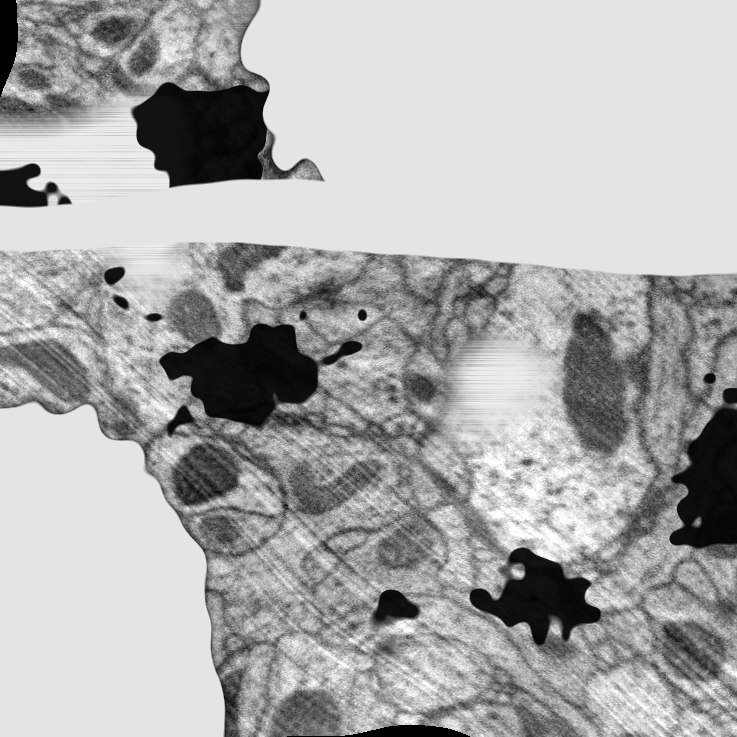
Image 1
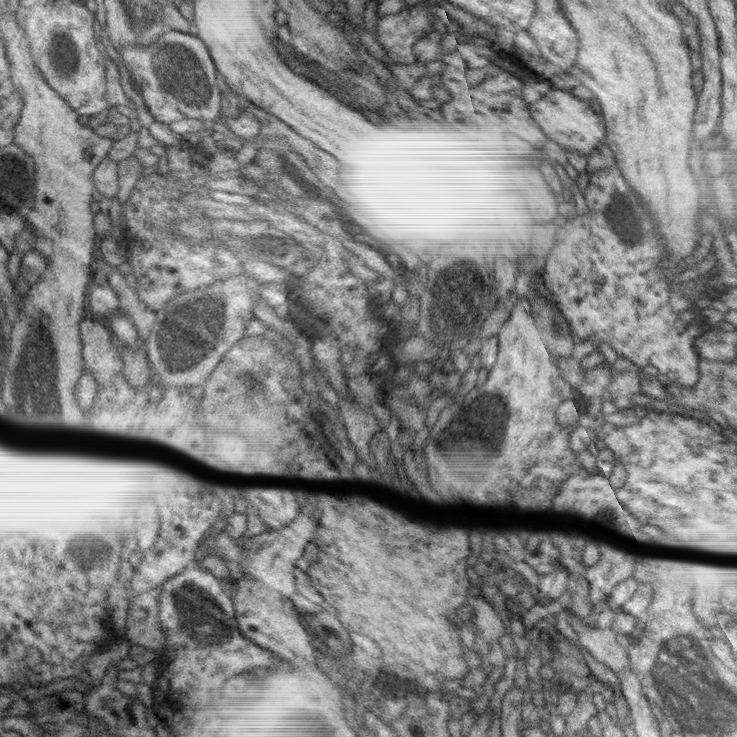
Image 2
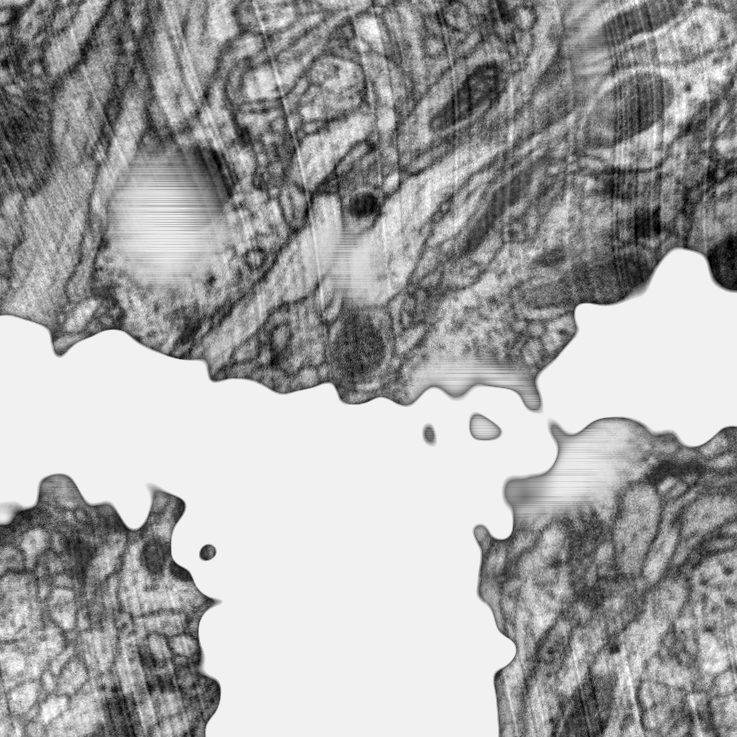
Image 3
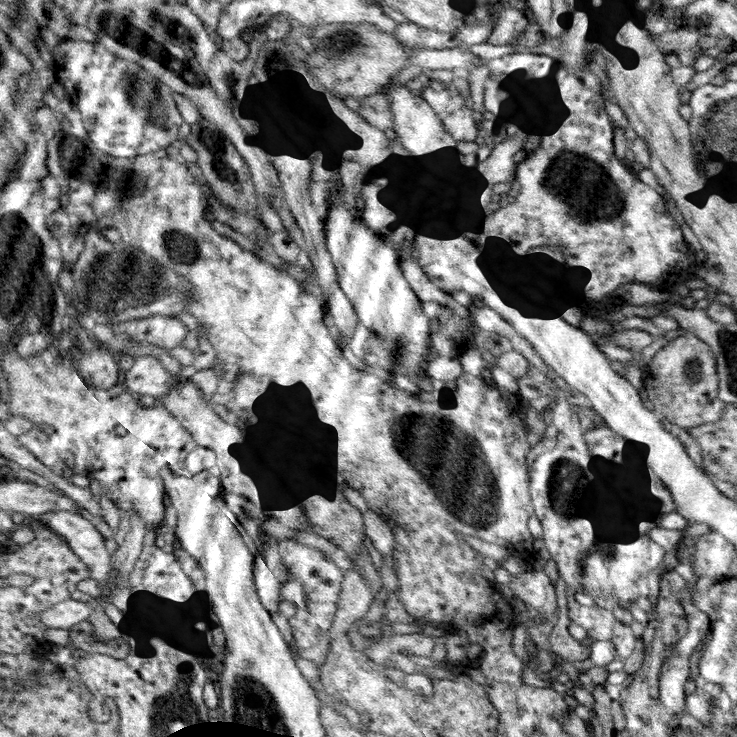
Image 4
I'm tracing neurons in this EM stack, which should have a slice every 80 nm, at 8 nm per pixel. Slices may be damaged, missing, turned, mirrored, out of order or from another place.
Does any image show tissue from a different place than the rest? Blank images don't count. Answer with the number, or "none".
1

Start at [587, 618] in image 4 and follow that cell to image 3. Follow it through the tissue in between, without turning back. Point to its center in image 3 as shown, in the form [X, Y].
[105, 732]

